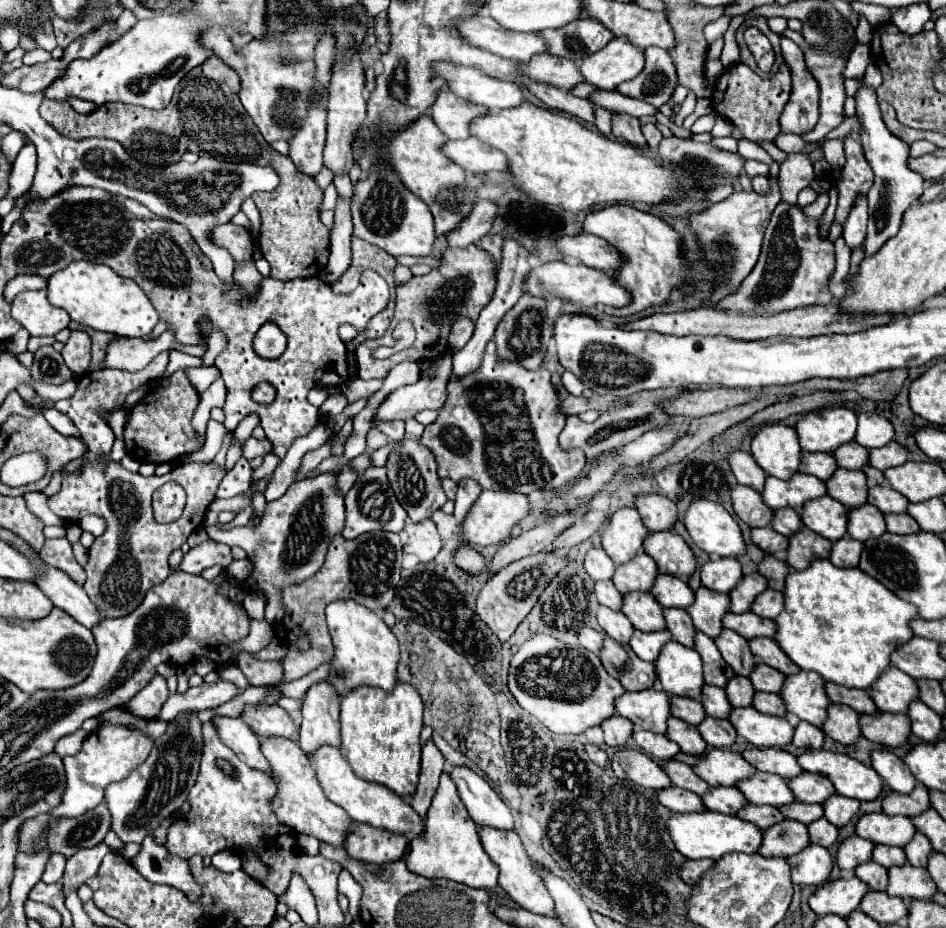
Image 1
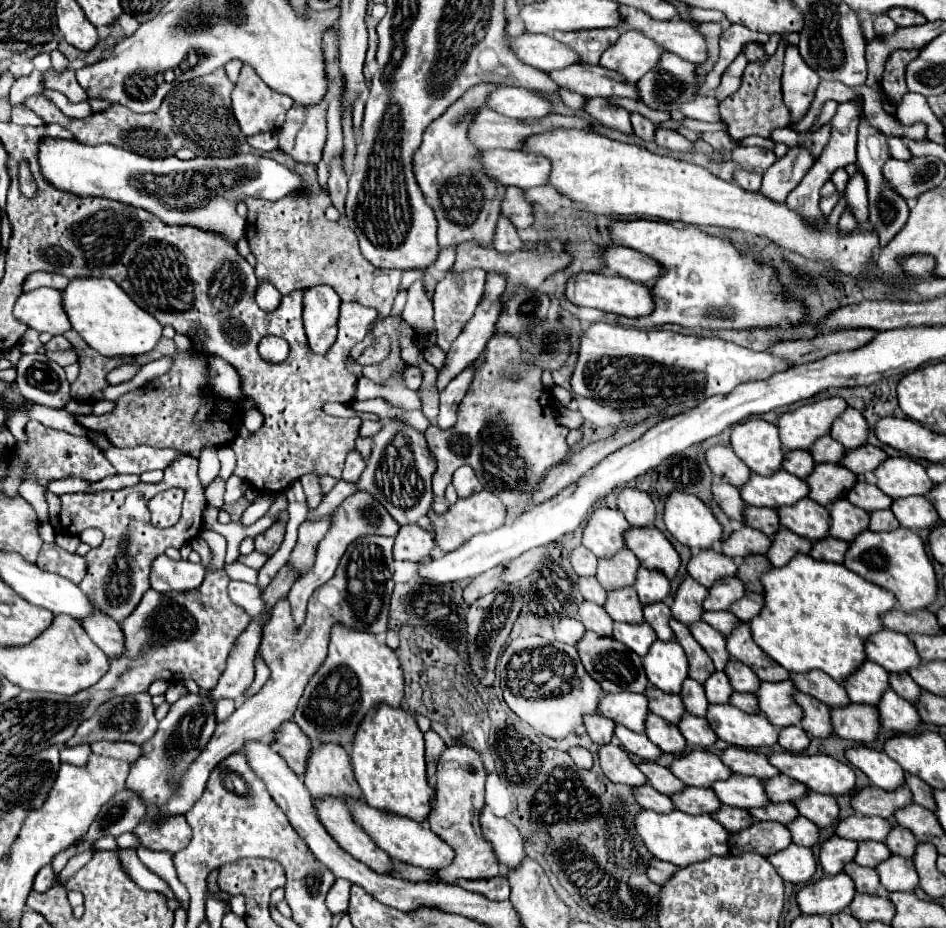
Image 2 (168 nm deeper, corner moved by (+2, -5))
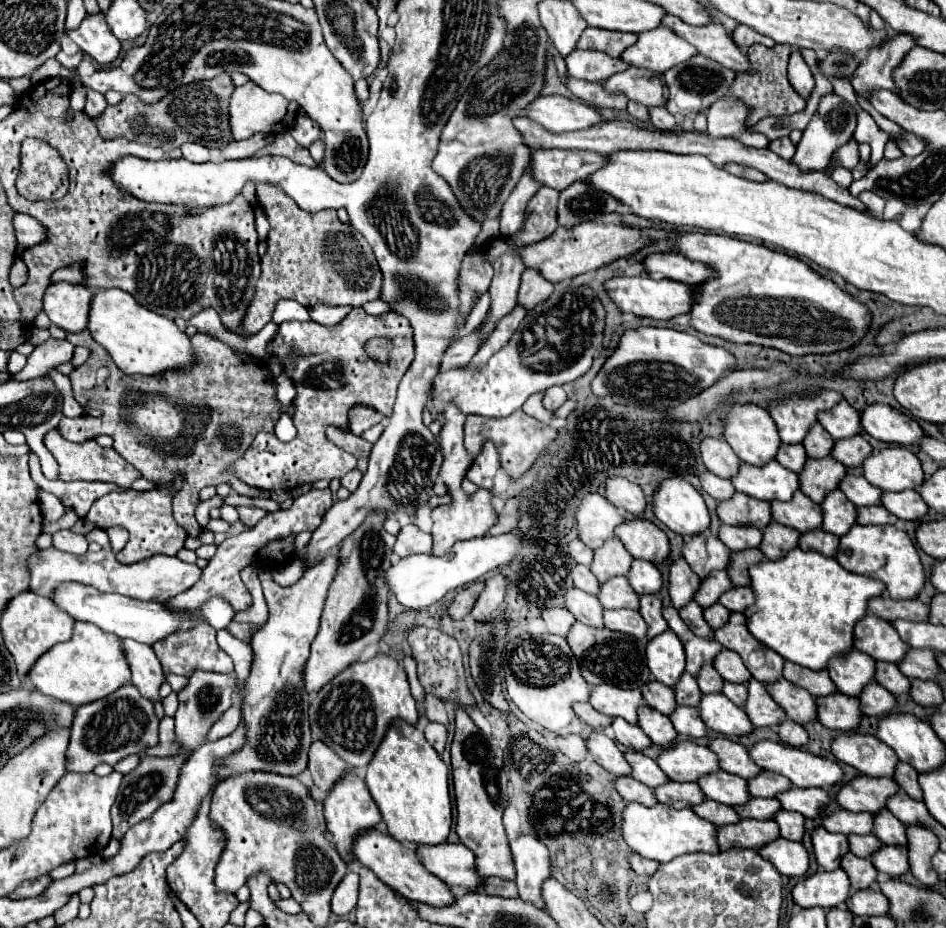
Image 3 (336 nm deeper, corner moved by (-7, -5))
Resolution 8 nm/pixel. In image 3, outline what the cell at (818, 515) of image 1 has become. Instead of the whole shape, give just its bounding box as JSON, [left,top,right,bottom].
[771,491,823,533]

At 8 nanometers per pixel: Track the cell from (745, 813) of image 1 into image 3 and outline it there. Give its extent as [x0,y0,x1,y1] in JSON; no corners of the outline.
[693,801,741,827]

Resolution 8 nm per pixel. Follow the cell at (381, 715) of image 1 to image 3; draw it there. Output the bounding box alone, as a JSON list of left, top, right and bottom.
[365,723,451,845]

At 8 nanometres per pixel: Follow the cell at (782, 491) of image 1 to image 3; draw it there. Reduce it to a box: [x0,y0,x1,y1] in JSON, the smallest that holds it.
[733,461,799,501]

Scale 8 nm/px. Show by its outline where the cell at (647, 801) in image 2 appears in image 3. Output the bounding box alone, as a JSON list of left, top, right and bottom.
[615,777,659,805]

